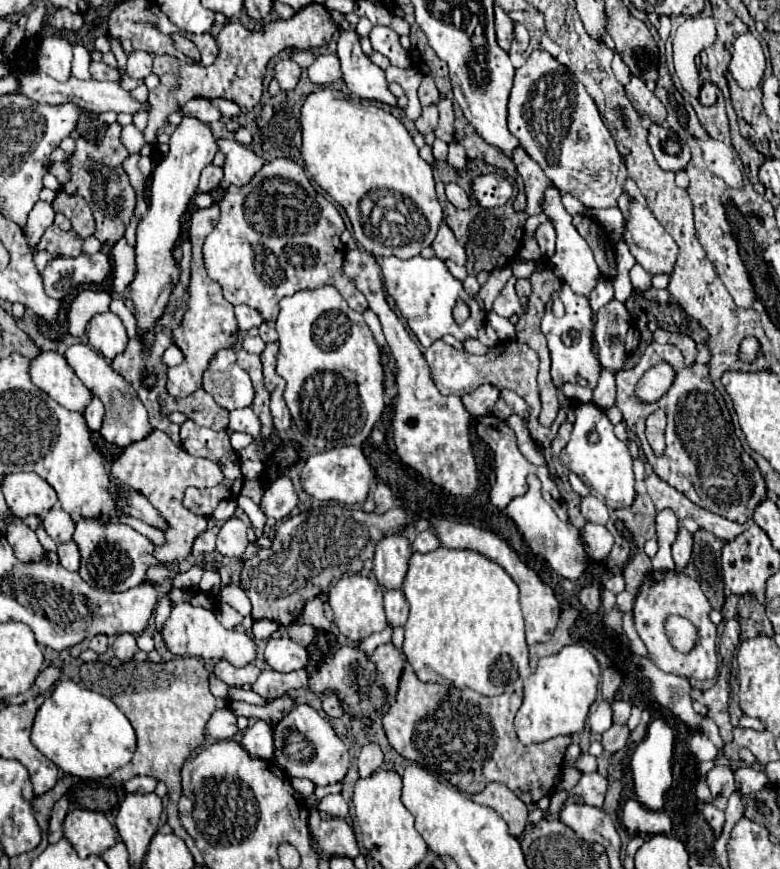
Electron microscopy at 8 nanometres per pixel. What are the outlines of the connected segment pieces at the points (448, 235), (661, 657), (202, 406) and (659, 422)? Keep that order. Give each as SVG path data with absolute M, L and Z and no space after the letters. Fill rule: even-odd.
M442 222L440 228L438 228L438 234L432 242L432 250L436 254L436 258L442 258L442 260L454 260L456 264L464 266L466 264L466 252L462 250L462 246L458 244L458 240L454 238L452 230Z
M650 572L644 578L634 602L634 624L640 640L648 648L648 660L652 660L662 672L668 674L678 674L678 676L698 678L698 680L714 678L718 672L718 654L716 654L716 626L710 620L710 612L712 612L710 602L696 580L680 572ZM670 614L684 616L698 626L700 644L692 652L682 654L674 650L672 644L668 642L668 636L664 634L664 622Z
M202 388L188 396L186 400L170 398L170 394L164 392L160 396L160 402L162 402L162 410L166 414L184 412L184 414L188 414L190 420L198 422L200 426L208 426L212 430L226 430L226 414L228 412L222 406L218 406L212 400L212 396L204 392Z
M658 408L646 420L646 438L650 446L658 450L658 454L662 454L662 446L664 446L664 428L666 428L666 412Z

